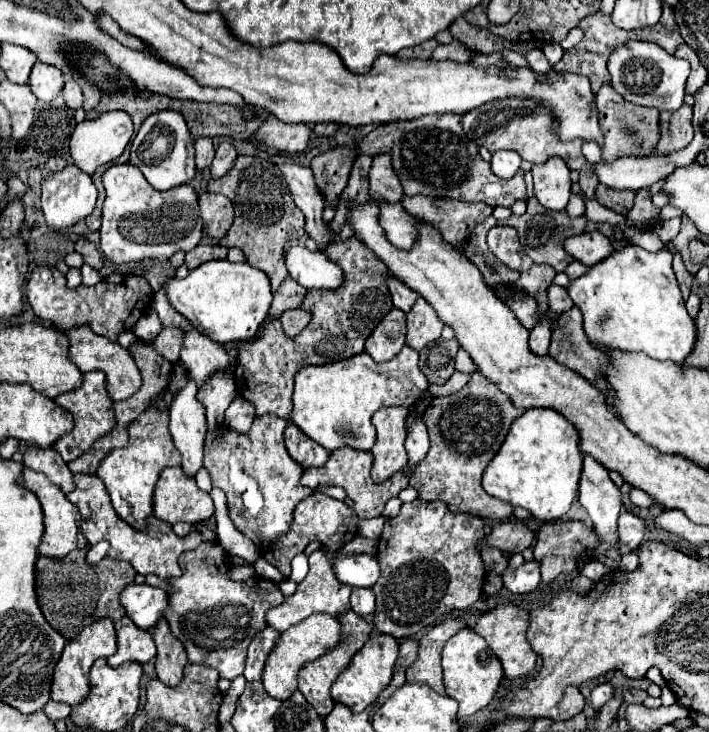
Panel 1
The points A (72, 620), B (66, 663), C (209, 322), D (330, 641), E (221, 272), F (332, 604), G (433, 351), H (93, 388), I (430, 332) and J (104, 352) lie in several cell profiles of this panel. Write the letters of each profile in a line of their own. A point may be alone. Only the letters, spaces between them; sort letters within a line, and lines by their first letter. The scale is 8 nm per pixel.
A
B
C E
D
F
G
H
I
J

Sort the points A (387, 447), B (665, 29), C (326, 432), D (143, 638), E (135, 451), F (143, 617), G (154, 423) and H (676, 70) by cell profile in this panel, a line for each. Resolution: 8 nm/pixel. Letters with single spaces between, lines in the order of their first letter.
A
B
C
D
E G
F
H

